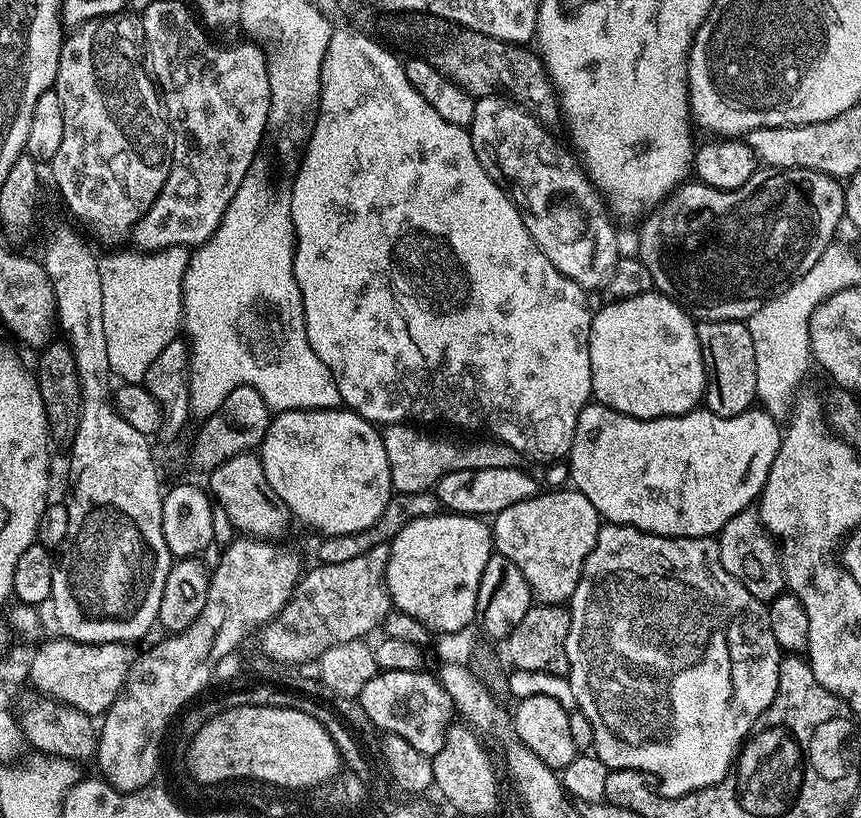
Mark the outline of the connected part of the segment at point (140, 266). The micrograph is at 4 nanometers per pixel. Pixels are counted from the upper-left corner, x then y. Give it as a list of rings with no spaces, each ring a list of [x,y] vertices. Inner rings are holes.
[[[184,245],[167,246],[162,249],[155,249],[153,251],[145,250],[131,250],[132,252],[120,252],[110,256],[102,256],[99,259],[100,277],[102,278],[102,320],[103,329],[106,335],[106,352],[109,359],[110,368],[113,375],[126,384],[143,383],[146,370],[154,362],[154,358],[158,358],[158,354],[162,352],[170,344],[172,340],[177,339],[182,328],[183,321],[183,283],[184,274],[188,268],[191,251]]]

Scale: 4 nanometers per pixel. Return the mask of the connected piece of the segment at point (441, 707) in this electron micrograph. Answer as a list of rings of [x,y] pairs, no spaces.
[[[410,670],[377,671],[376,676],[370,678],[370,682],[366,682],[366,686],[362,686],[358,703],[360,703],[361,710],[364,711],[365,718],[374,727],[381,728],[381,733],[406,738],[406,742],[410,742],[410,746],[414,746],[414,750],[431,757],[436,756],[438,750],[442,750],[448,730],[454,724],[454,720],[452,720],[452,714],[454,716],[452,698],[440,685],[439,679],[433,673],[431,676],[428,670],[419,672],[411,672]]]

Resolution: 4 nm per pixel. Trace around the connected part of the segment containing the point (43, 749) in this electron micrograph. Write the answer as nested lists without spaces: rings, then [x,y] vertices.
[[[35,690],[27,691],[18,696],[14,704],[14,712],[18,717],[20,729],[24,732],[25,741],[29,745],[33,744],[37,753],[45,756],[60,756],[63,760],[73,762],[91,761],[96,754],[98,739],[98,728],[93,717],[76,708],[69,708],[53,696],[46,696]]]

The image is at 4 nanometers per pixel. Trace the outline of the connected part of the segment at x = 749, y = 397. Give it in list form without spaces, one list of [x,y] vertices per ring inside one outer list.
[[[701,320],[696,337],[704,353],[706,387],[703,403],[707,411],[719,416],[737,416],[757,403],[758,366],[754,363],[754,338],[742,320]]]

